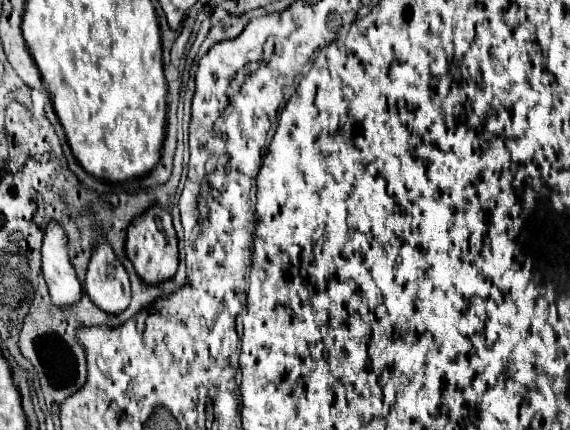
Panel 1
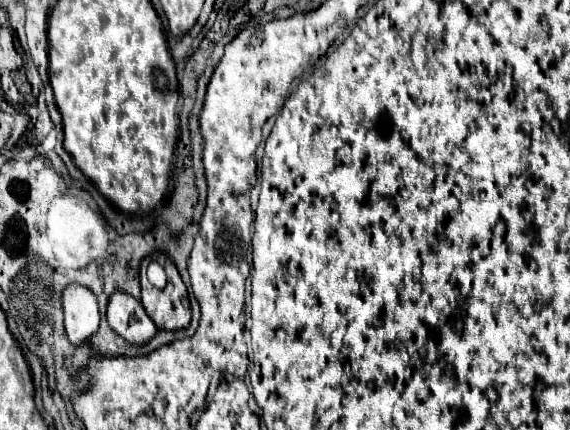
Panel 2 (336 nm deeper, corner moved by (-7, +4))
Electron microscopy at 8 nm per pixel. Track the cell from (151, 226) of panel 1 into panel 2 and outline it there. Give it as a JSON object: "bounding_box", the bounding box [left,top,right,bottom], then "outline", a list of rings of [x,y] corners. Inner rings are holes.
{"bounding_box":[141,252,191,330],"outline":[[[153,252],[141,262],[141,304],[147,310],[149,318],[157,324],[157,328],[165,330],[181,330],[189,326],[191,320],[191,310],[189,310],[189,298],[187,298],[187,288],[177,272],[175,262],[161,254]],[[149,262],[157,262],[165,268],[167,272],[167,286],[165,290],[155,288],[147,280],[147,266]]]}

